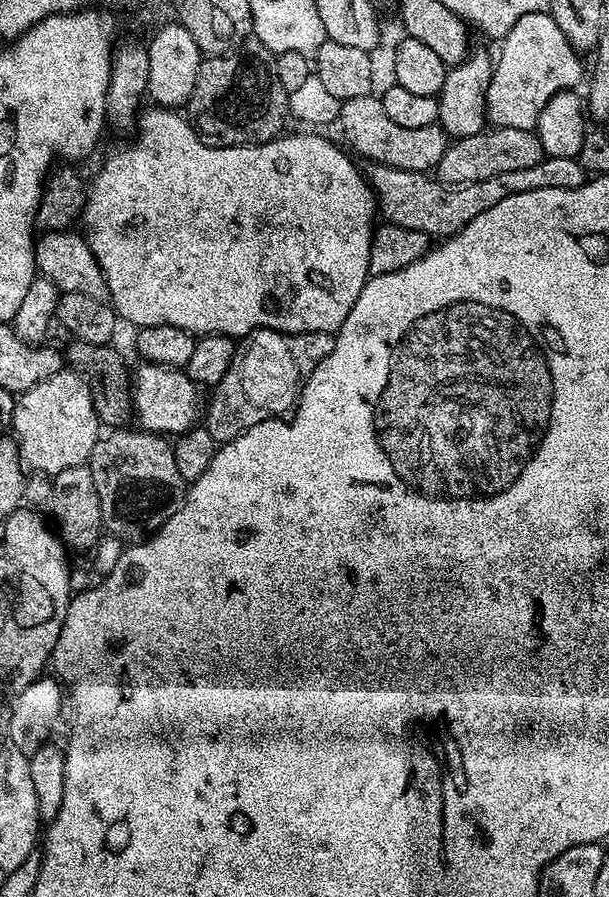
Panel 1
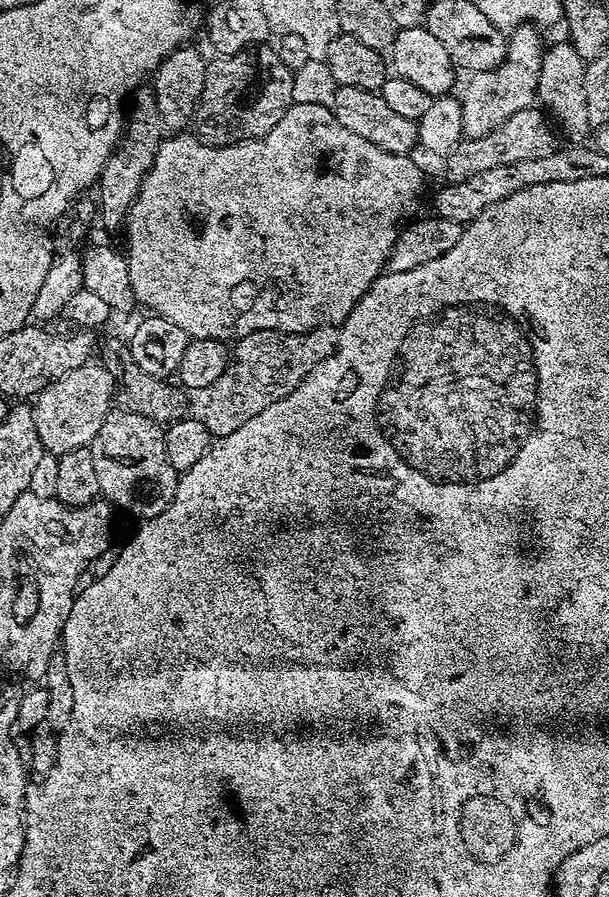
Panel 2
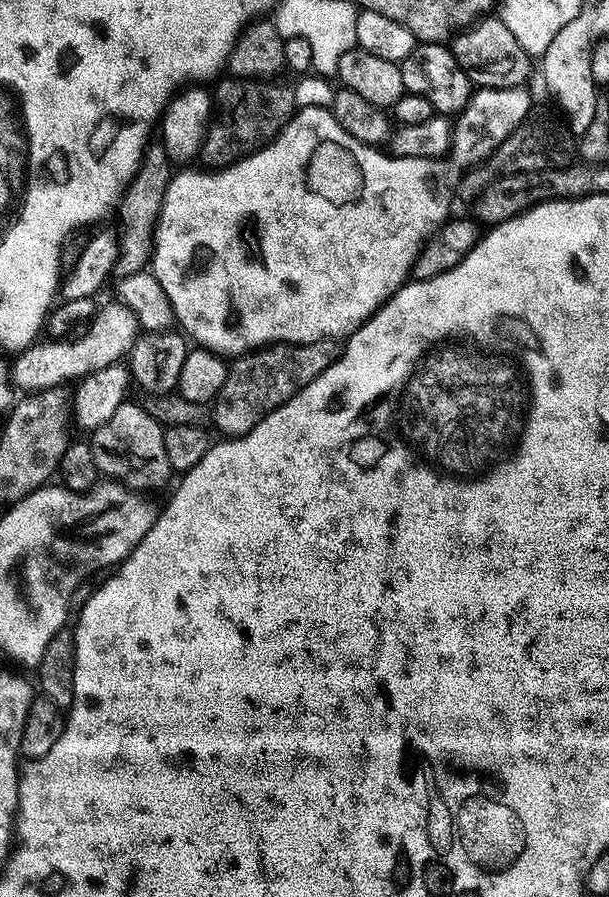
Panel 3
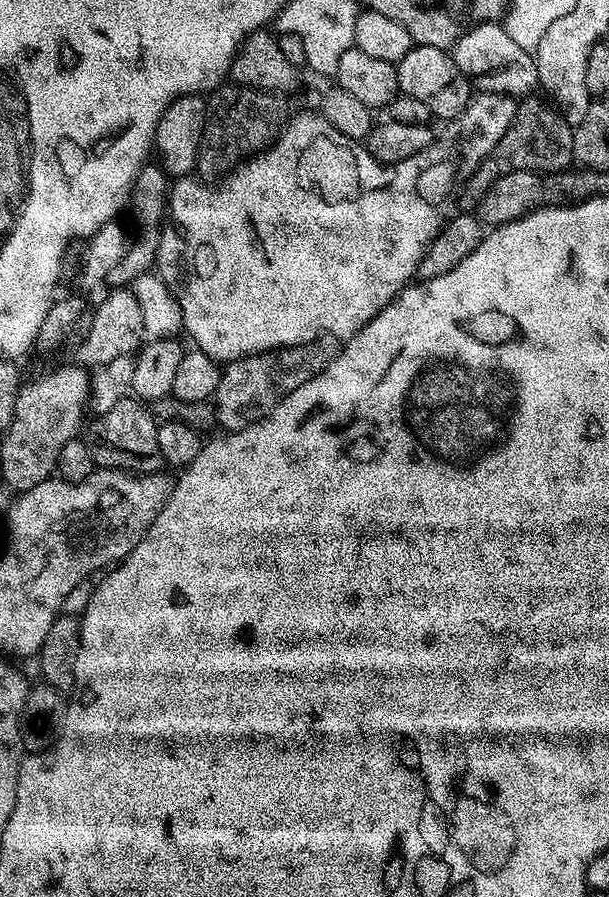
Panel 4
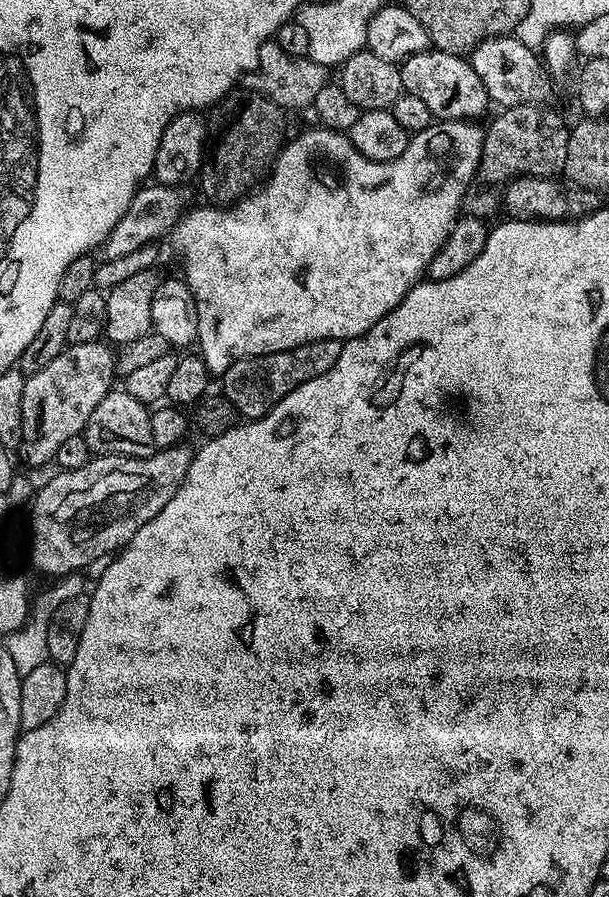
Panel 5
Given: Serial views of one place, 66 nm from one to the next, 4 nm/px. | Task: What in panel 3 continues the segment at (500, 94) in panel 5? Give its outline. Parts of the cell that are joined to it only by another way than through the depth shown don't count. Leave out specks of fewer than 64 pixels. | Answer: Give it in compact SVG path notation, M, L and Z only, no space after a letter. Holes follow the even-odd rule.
M499 18L483 20L469 30L461 31L457 35L461 36L456 41L451 41L450 47L458 66L467 74L473 85L480 88L517 88L523 85L524 79L532 72L533 61L528 52L522 50L518 38L510 34L510 30Z

